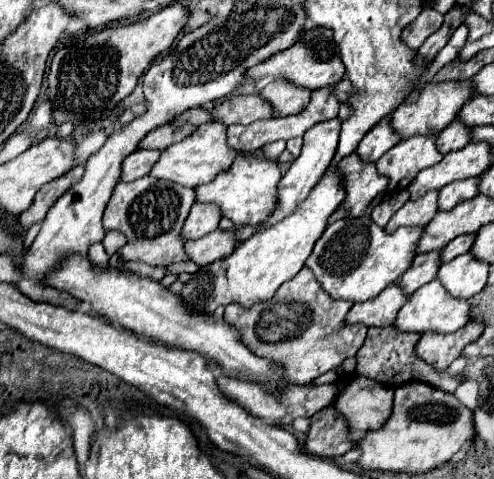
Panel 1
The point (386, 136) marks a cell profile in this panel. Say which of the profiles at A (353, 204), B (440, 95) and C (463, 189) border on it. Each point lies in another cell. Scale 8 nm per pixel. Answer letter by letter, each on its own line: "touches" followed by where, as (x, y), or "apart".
A: touches (363, 159)
B: touches (395, 129)
C: apart

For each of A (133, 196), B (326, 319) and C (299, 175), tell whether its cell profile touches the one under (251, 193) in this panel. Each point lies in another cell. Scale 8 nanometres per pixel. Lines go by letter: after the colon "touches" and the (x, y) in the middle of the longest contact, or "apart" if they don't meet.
A: touches (195, 194)
B: apart
C: touches (273, 211)

